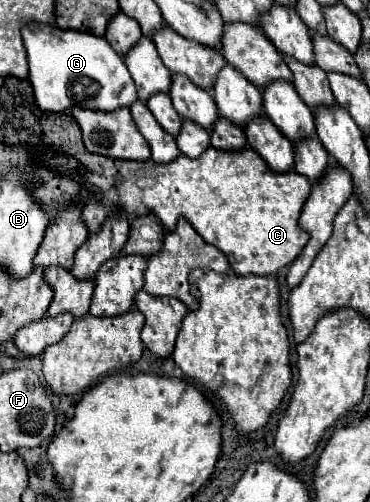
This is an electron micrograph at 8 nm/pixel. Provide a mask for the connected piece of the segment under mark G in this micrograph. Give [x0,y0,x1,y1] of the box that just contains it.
[21,22,137,112]

